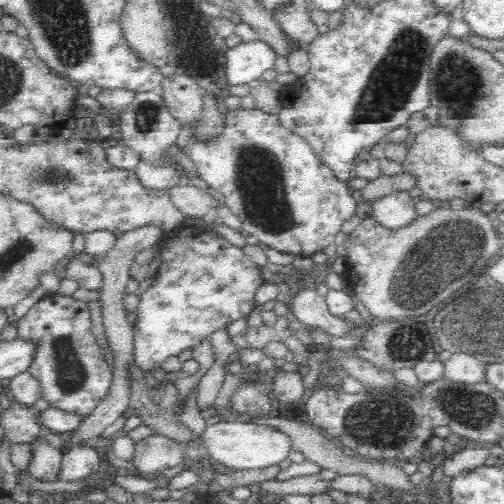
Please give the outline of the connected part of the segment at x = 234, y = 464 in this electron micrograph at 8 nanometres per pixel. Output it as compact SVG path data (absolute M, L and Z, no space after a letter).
M247 419L218 422L212 420L201 435L208 454L216 462L233 470L250 470L279 464L282 460L286 460L290 456L290 452L294 450L290 434L278 430L272 425Z

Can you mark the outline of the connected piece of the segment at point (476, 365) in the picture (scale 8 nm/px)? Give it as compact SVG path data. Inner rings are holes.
M457 352L444 362L446 370L444 377L452 380L474 384L486 381L486 370L490 362L485 359L472 356L467 352Z

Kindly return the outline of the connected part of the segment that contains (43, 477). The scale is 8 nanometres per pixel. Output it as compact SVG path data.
M43 437L34 443L34 458L27 469L32 480L40 482L62 482L60 477L62 454L46 443Z

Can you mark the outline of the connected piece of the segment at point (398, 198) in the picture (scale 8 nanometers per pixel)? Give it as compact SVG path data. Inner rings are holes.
M408 190L388 192L371 201L372 215L376 217L378 223L388 229L402 226L416 216L414 208L416 200L410 196Z

